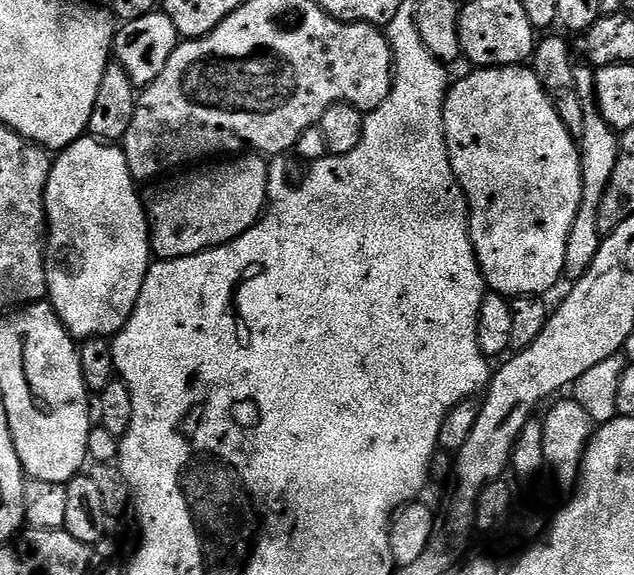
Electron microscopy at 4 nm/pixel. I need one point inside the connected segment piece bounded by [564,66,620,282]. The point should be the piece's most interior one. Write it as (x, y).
(599, 144)

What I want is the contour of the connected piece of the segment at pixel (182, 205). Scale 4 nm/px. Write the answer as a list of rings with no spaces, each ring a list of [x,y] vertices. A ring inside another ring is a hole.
[[[240,154],[229,160],[232,161],[214,169],[208,180],[198,181],[189,192],[164,192],[157,200],[147,201],[148,223],[152,230],[152,255],[156,260],[177,260],[228,244],[234,238],[246,234],[246,230],[253,228],[263,216],[268,202],[269,161],[260,154]]]

